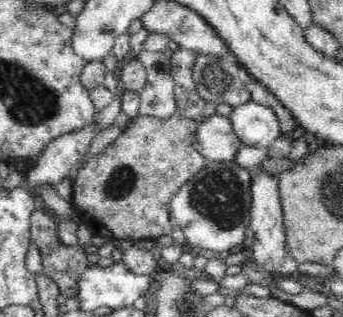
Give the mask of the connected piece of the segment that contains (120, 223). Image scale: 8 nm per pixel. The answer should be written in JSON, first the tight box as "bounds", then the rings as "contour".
{"bounds":[71,112,206,240],"contour":[[[179,112],[171,115],[169,119],[161,119],[160,117],[153,117],[152,115],[138,115],[132,118],[127,125],[125,132],[119,133],[116,141],[113,141],[106,149],[103,149],[99,155],[95,155],[88,159],[88,162],[81,167],[78,176],[72,182],[72,199],[71,202],[75,210],[80,214],[80,219],[87,224],[93,236],[99,236],[111,239],[126,239],[126,240],[140,240],[148,238],[154,240],[161,235],[171,235],[171,230],[175,226],[169,213],[170,201],[183,186],[183,183],[191,179],[198,171],[205,167],[206,159],[201,156],[194,148],[194,138],[199,128],[199,121],[186,118]]]}

